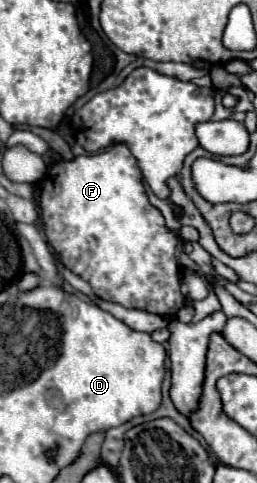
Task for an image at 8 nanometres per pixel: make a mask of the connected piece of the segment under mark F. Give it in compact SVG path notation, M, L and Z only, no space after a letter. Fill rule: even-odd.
M114 145L104 153L80 155L74 161L60 161L48 169L40 191L40 209L46 229L46 239L60 255L60 261L74 275L84 279L92 291L106 301L126 309L144 309L162 317L174 317L186 305L180 293L180 269L176 257L178 237L164 225L158 209L148 203L142 187L142 173L126 145ZM168 287L178 287L178 297L168 299Z

